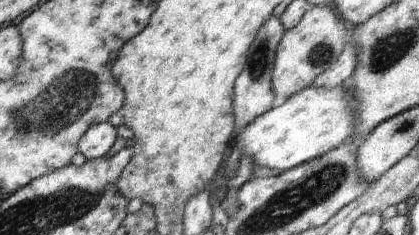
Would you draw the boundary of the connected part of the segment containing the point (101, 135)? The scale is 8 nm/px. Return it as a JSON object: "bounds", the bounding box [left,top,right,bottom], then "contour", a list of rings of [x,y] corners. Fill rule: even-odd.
{"bounds":[79,122,118,160],"contour":[[[109,122],[93,125],[80,140],[79,152],[87,160],[103,158],[114,147],[116,137],[118,137],[116,126],[110,125]]]}

